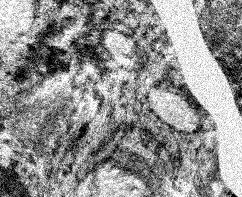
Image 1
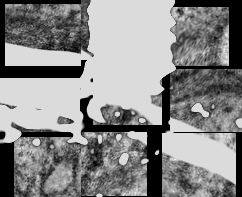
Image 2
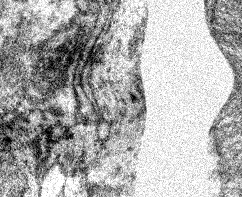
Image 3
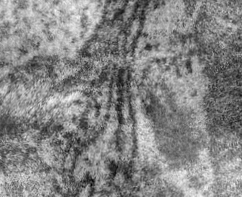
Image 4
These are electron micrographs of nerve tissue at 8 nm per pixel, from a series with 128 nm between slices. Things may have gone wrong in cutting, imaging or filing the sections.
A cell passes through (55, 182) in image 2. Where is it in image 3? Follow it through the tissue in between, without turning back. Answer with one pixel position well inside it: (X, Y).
(53, 186)

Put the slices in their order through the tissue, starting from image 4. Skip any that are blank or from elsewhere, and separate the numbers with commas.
4, 3, 2, 1

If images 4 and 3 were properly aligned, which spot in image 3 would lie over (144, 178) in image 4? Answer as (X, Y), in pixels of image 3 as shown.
(96, 189)

